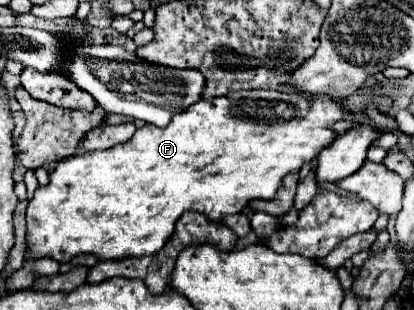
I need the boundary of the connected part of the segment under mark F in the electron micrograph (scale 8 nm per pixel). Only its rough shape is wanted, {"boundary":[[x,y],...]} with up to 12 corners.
{"boundary":[[235,91],[59,161],[27,257],[155,255],[275,197],[331,97]]}

